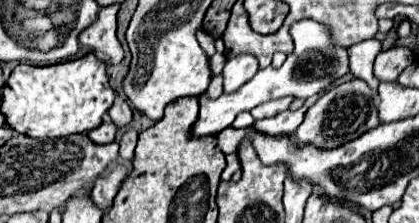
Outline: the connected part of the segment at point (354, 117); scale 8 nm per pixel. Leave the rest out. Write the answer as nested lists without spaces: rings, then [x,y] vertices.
[[[354,79],[350,83],[336,85],[328,89],[328,93],[324,93],[322,97],[318,97],[318,101],[306,111],[306,117],[296,131],[296,145],[298,147],[312,145],[316,149],[336,149],[374,129],[378,123],[380,117],[372,89],[366,85],[366,81]]]

